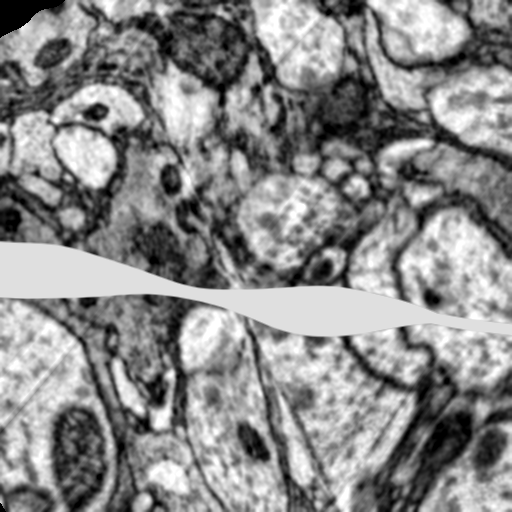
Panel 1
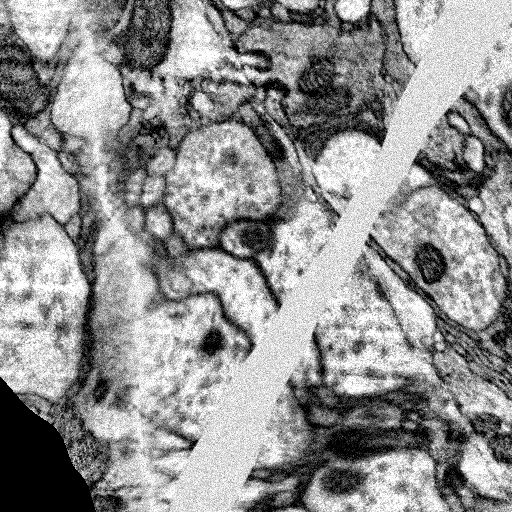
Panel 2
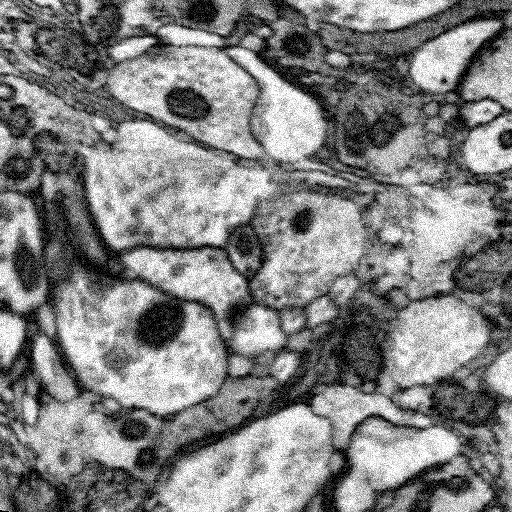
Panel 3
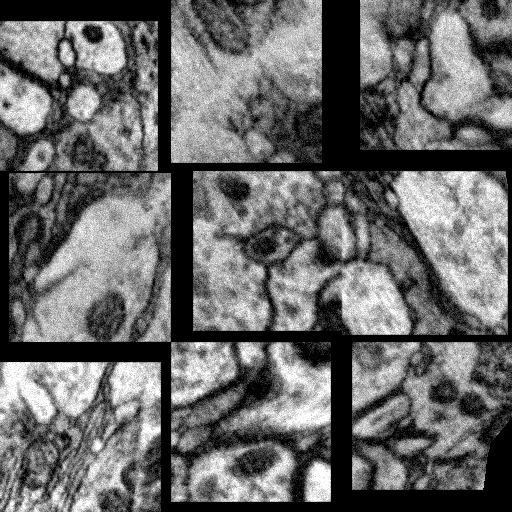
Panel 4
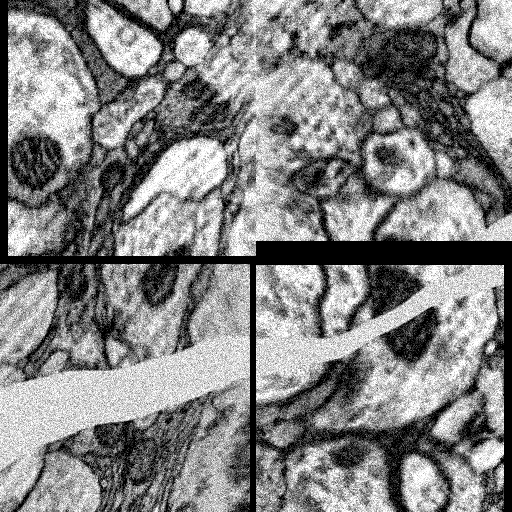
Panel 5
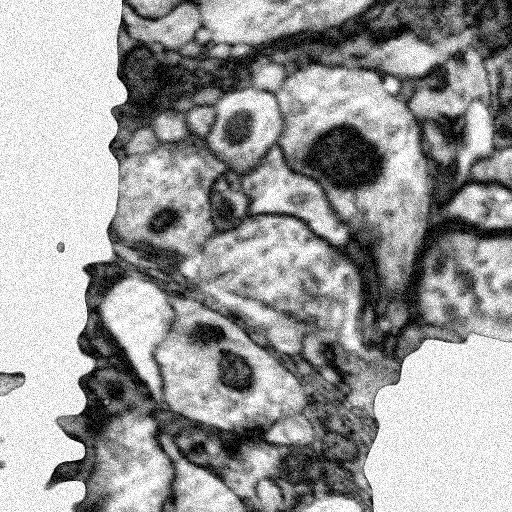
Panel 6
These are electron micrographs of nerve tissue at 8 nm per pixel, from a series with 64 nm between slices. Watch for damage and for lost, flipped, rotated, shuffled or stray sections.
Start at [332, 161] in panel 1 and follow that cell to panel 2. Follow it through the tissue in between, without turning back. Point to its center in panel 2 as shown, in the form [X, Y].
[154, 189]

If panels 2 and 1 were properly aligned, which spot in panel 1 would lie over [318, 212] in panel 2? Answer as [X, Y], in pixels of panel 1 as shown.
[264, 349]

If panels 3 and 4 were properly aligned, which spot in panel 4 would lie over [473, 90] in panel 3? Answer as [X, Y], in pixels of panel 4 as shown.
[47, 70]

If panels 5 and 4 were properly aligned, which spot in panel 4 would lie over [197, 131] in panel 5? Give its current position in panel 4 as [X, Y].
[113, 184]

